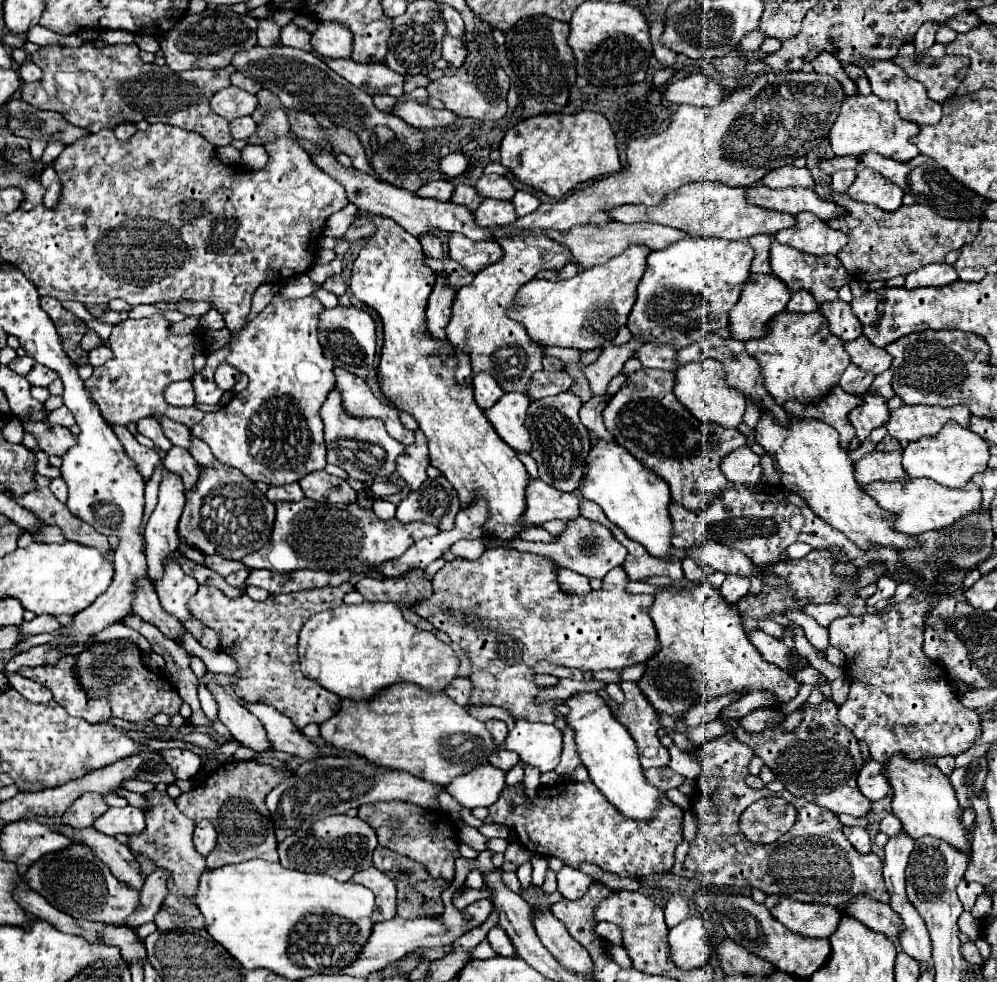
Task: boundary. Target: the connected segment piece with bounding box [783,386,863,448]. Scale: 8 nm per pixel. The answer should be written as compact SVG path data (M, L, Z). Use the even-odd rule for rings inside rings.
M837 386L837 390L833 390L833 394L829 394L825 402L821 402L821 406L797 406L797 402L787 402L783 408L791 418L797 418L797 420L815 418L833 426L841 436L839 438L841 446L847 448L849 442L855 438L855 428L849 422L849 412L861 402L863 400L859 396L853 396Z

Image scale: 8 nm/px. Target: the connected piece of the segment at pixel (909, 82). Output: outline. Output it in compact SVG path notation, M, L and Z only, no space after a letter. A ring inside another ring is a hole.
M883 60L883 62L857 62L857 66L861 66L871 82L871 88L875 92L875 96L879 96L881 100L895 100L897 108L899 108L899 116L915 122L919 126L933 126L941 120L943 116L943 108L941 104L929 100L925 88L921 82L909 78L907 74L903 74L903 70L899 66L895 66L891 60Z

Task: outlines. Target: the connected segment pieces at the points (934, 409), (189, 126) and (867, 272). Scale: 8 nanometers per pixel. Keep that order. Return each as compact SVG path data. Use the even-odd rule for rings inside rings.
M901 406L897 410L891 412L889 422L885 424L889 436L897 438L899 442L915 442L917 438L925 438L925 436L937 436L941 432L941 428L949 422L955 420L957 424L961 424L963 428L969 428L971 422L971 412L967 406L951 406L951 408L941 408L941 406Z
M91 42L81 48L45 46L31 58L45 70L39 82L21 86L21 98L35 108L59 112L73 126L97 132L103 128L115 128L117 124L137 124L147 120L149 124L163 122L185 130L195 130L213 146L225 146L233 140L229 134L229 122L213 114L209 108L209 98L217 90L229 86L229 76L237 71L234 66L221 70L197 68L177 74L169 70L169 66L145 64L139 58L137 44L115 44L105 50L97 50ZM57 72L65 72L61 82L55 78Z
M847 194L833 196L831 200L847 210L845 218L833 218L827 224L835 226L837 230L849 236L849 244L841 248L841 254L837 254L837 258L843 262L845 270L851 276L889 280L901 274L905 276L921 266L943 262L947 252L959 250L965 242L971 242L981 226L979 218L973 220L943 218L923 204L901 206L899 210L889 214L885 210L877 210L877 206L853 202Z

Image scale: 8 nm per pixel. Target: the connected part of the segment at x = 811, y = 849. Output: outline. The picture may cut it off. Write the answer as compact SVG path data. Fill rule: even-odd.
M725 734L701 746L699 760L703 774L697 782L697 800L693 804L699 818L699 834L691 842L685 870L695 870L701 886L721 886L739 892L745 888L759 888L765 894L787 896L797 902L825 904L839 910L843 916L849 916L845 908L859 896L889 904L889 894L881 876L881 858L873 852L857 852L843 836L843 824L837 814L807 802L805 798L795 798L787 790L779 792L779 796L797 808L797 826L793 826L785 838L779 838L769 846L757 846L741 834L737 826L741 812L755 800L767 796L767 788L753 790L745 784L751 758L753 750L733 734Z

